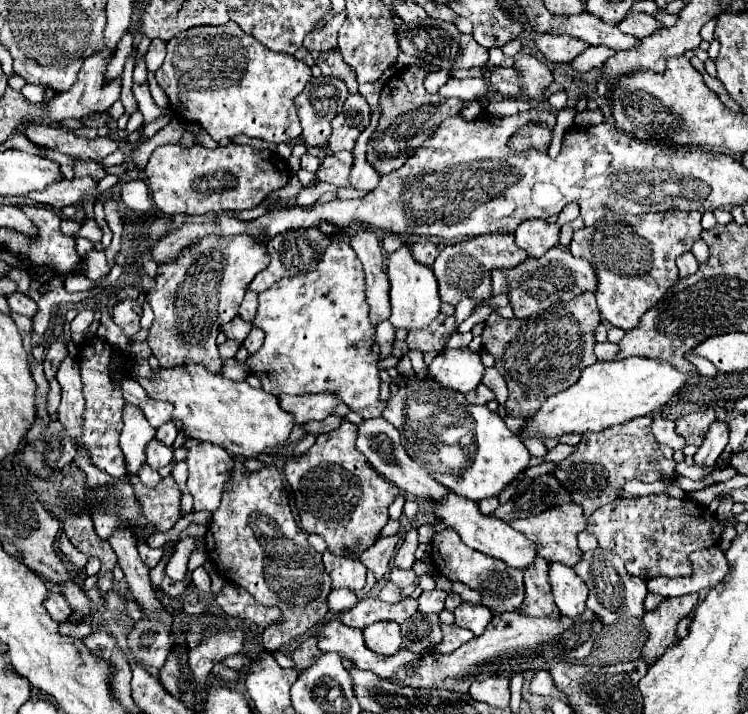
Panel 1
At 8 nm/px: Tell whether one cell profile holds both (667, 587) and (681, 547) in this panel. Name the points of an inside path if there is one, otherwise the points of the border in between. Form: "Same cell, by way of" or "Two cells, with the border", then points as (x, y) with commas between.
Two cells, with the border (647, 581), (659, 577), (677, 578), (691, 576), (690, 554), (718, 545)

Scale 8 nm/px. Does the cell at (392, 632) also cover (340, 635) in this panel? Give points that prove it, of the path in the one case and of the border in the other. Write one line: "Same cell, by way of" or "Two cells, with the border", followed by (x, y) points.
Two cells, with the border (362, 630), (363, 639), (366, 643), (366, 646), (376, 654), (382, 656), (391, 656), (397, 654), (401, 649)

